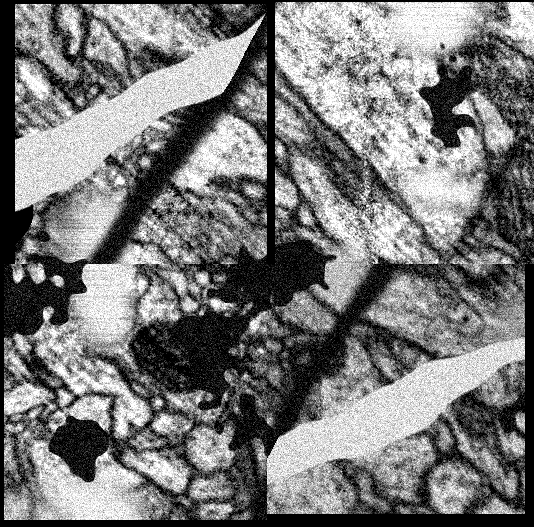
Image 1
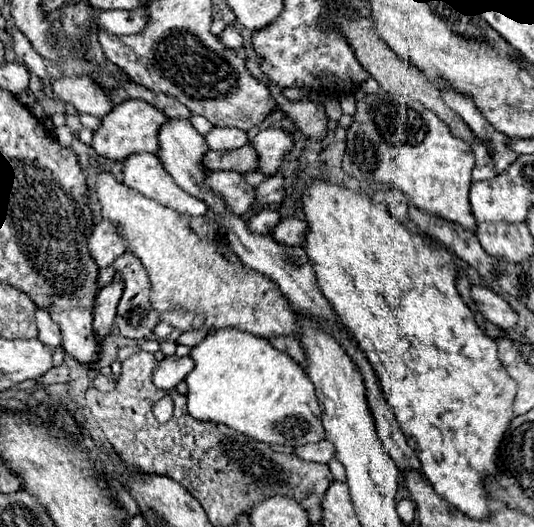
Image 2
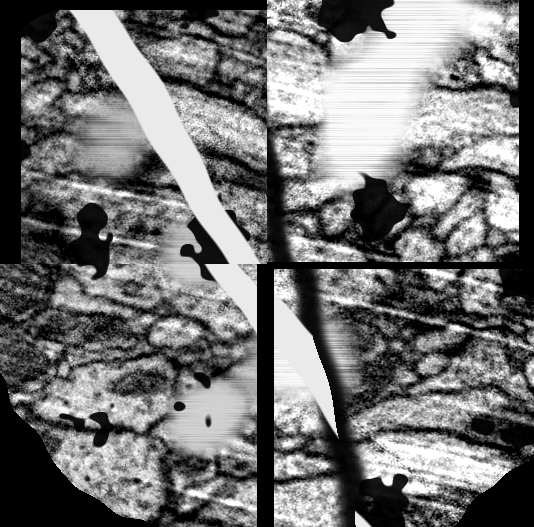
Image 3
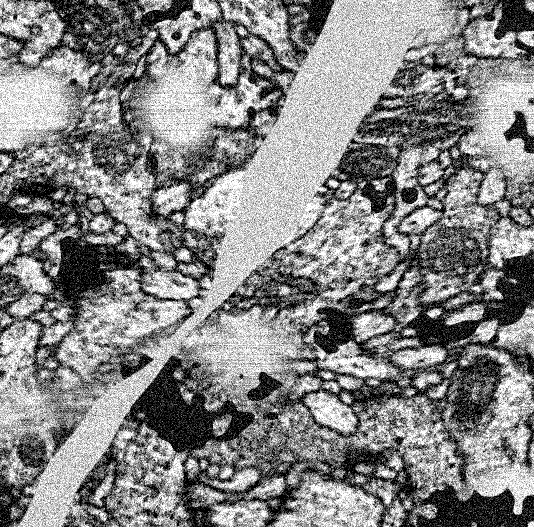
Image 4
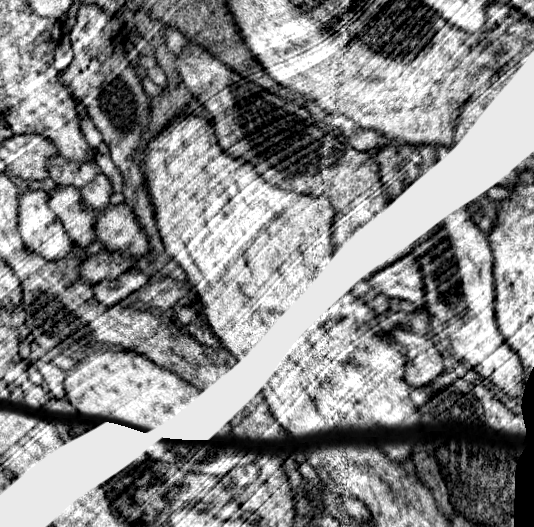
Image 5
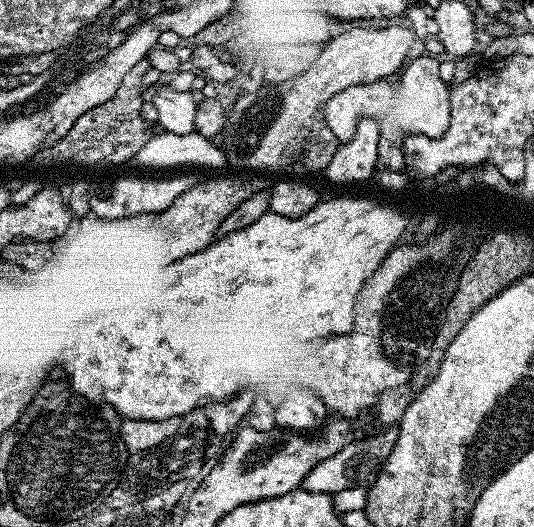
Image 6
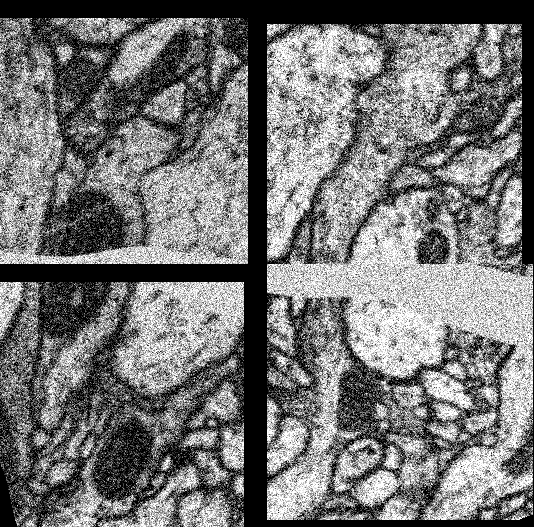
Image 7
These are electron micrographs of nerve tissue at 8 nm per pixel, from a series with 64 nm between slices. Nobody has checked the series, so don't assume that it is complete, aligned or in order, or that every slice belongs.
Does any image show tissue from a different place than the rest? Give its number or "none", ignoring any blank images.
4

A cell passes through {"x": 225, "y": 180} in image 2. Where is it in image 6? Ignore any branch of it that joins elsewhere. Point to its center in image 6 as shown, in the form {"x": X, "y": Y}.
{"x": 351, "y": 162}

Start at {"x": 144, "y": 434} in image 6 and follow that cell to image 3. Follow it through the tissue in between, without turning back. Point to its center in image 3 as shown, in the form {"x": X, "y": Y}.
{"x": 66, "y": 297}

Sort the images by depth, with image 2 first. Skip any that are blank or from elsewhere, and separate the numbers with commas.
2, 3, 1, 6, 7, 5

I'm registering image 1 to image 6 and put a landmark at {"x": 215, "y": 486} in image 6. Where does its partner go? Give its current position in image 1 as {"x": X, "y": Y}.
{"x": 514, "y": 32}

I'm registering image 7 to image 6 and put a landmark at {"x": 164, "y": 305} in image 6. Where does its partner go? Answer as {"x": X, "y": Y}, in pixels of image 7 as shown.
{"x": 318, "y": 121}

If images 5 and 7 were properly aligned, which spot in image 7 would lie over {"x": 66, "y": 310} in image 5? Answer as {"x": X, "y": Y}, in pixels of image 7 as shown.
{"x": 344, "y": 404}

